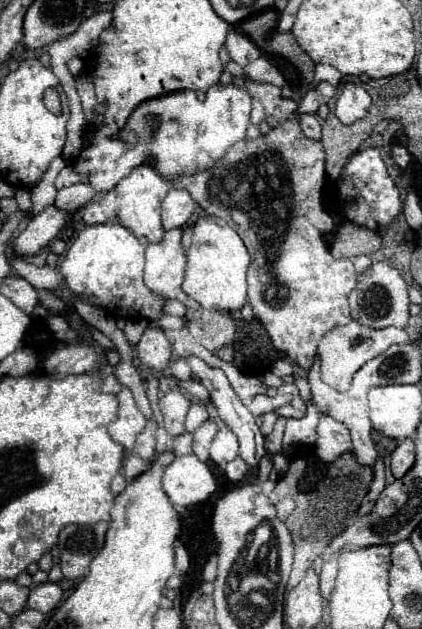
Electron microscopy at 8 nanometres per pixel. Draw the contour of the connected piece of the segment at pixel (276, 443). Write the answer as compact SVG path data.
M278 419L276 421L276 425L274 425L274 431L266 437L266 443L264 443L264 447L266 447L266 451L268 453L280 453L282 451L282 435L284 435L284 425L286 425L286 419Z

